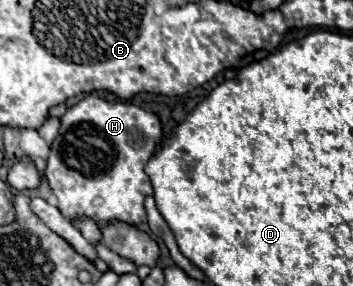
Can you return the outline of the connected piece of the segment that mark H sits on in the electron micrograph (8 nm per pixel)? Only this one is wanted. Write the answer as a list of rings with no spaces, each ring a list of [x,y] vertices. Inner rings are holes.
[[[86,96],[78,104],[66,110],[66,114],[60,118],[60,132],[52,144],[48,166],[46,166],[46,178],[50,182],[50,188],[54,196],[58,198],[58,210],[78,222],[80,216],[90,216],[98,226],[110,222],[110,220],[122,220],[128,224],[144,224],[146,212],[144,212],[144,198],[152,194],[150,178],[144,172],[146,162],[150,160],[158,138],[162,136],[162,126],[156,114],[146,112],[130,102],[106,102],[98,96]]]

